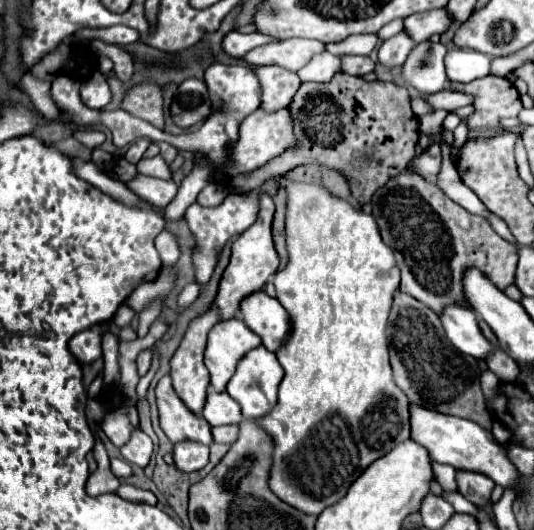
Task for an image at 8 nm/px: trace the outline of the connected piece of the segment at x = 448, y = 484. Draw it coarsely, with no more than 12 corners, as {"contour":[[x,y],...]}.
{"contour":[[433,463],[443,491],[457,491],[457,471]]}

